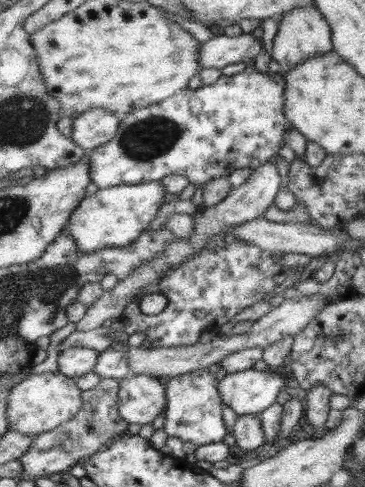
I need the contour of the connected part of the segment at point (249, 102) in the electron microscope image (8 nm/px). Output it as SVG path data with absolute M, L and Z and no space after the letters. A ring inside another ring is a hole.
M255 66L247 67L231 76L221 75L212 85L181 90L160 103L129 113L121 121L115 138L88 152L92 161L93 183L104 189L124 184L145 184L171 174L182 174L196 188L203 188L211 179L227 177L237 168L263 167L283 148L289 130L288 116L285 115L285 86L287 81L283 79L283 72L265 74Z

